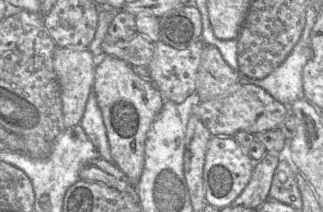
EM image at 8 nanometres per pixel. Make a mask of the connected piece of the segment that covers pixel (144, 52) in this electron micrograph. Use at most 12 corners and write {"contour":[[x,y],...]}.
{"contour":[[136,33],[130,40],[103,41],[106,55],[148,66],[154,43]]}

